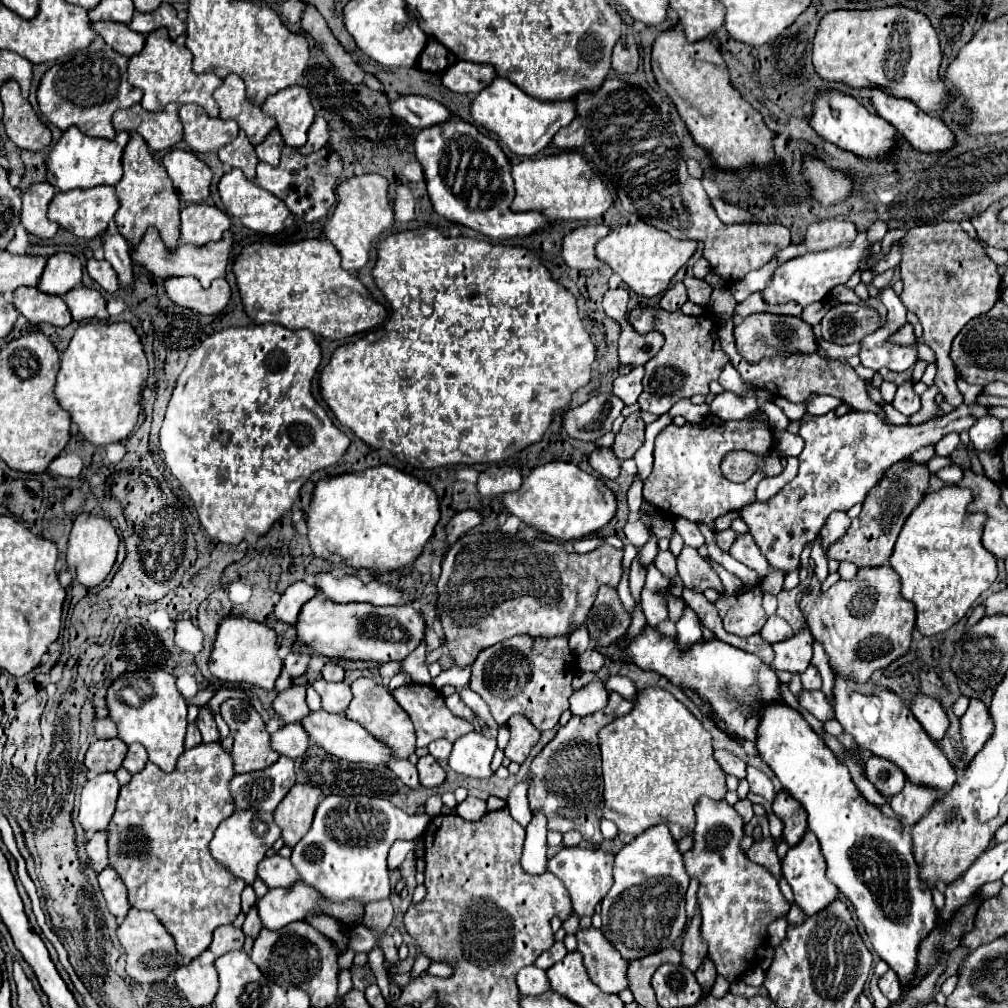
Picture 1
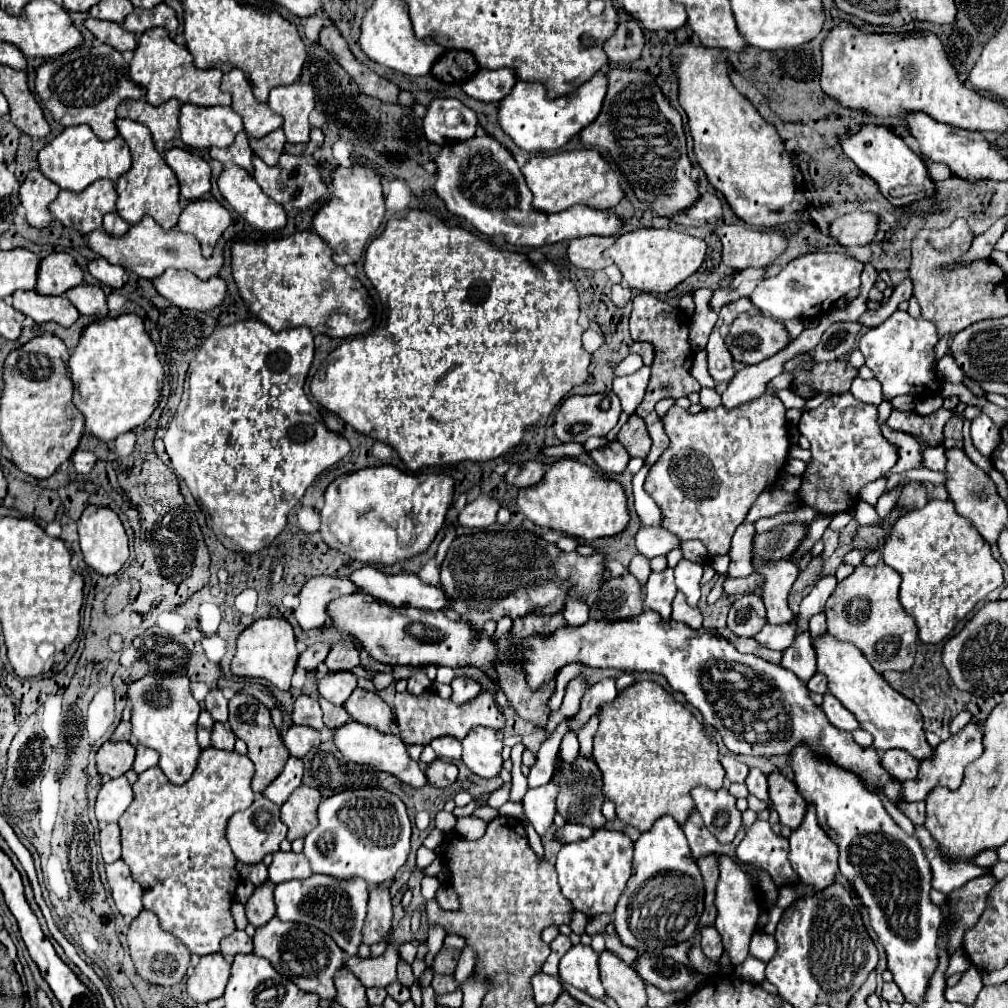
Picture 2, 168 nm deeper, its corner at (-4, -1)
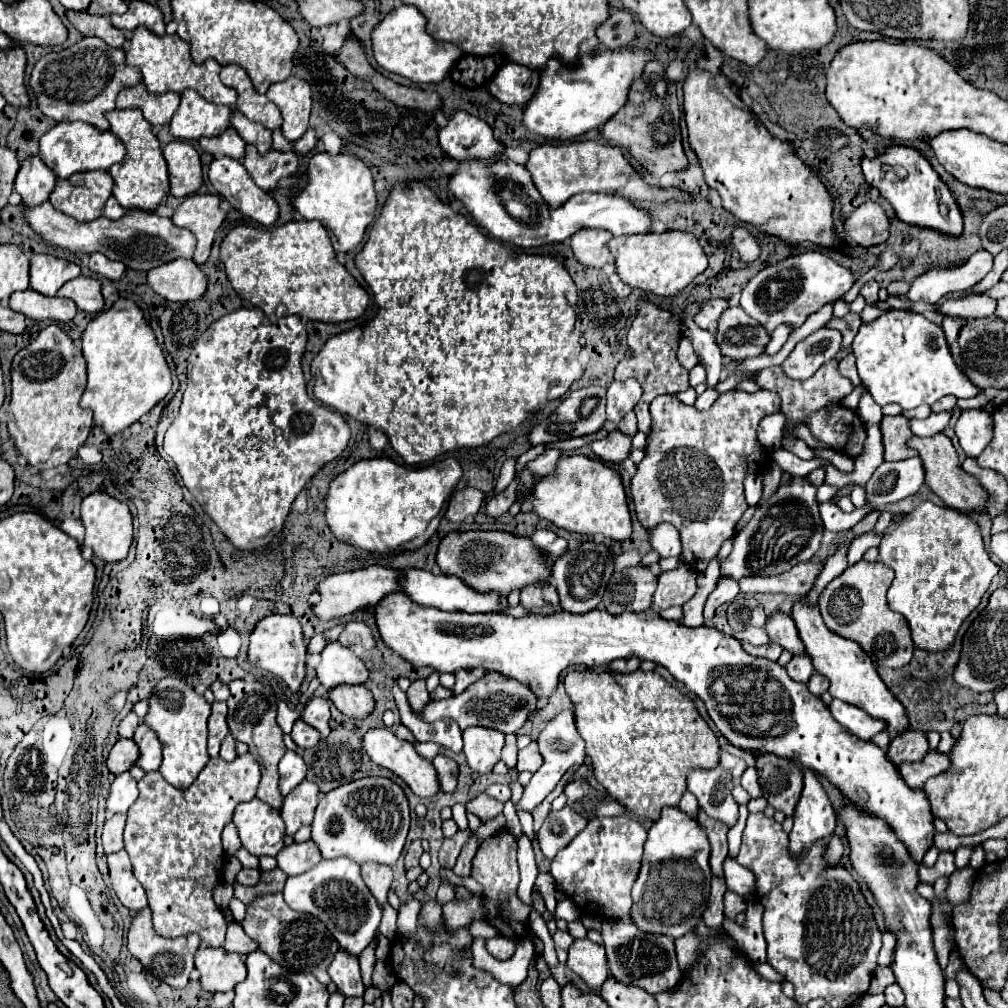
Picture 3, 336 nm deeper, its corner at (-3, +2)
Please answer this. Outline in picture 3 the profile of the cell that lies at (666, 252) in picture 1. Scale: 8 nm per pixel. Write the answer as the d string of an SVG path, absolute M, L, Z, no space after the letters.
M666 230L662 234L648 232L618 236L608 242L608 248L616 258L618 276L622 278L622 282L644 292L652 292L656 296L674 296L708 266L708 258L698 244L698 238L682 230Z

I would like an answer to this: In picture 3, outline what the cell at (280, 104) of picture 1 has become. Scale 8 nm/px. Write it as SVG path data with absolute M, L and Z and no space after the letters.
M290 76L288 80L276 82L266 92L268 100L272 100L282 112L282 134L286 140L296 142L308 130L308 116L312 106L310 84L302 78Z

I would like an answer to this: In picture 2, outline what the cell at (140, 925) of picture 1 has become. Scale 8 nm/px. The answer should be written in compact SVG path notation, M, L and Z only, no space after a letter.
M143 909L133 919L129 933L127 933L127 943L129 943L129 951L131 951L131 959L135 963L135 969L143 979L147 979L155 985L177 985L185 979L191 951L179 939L175 939L171 933L165 933L159 927L159 921L151 911Z

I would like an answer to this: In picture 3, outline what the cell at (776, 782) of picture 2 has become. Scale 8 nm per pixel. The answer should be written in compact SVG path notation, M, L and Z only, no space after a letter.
M760 754L756 768L768 804L786 816L792 816L804 786L802 768L794 760L784 760L772 754Z

